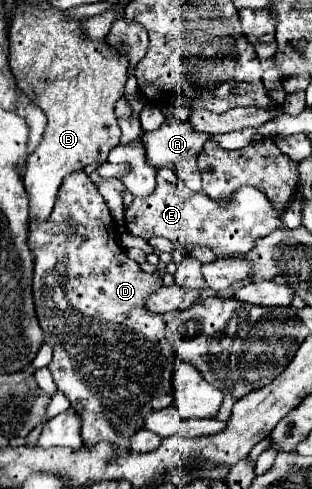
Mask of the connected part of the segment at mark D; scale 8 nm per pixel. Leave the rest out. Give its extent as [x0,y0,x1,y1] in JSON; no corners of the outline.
[28,171,176,451]

